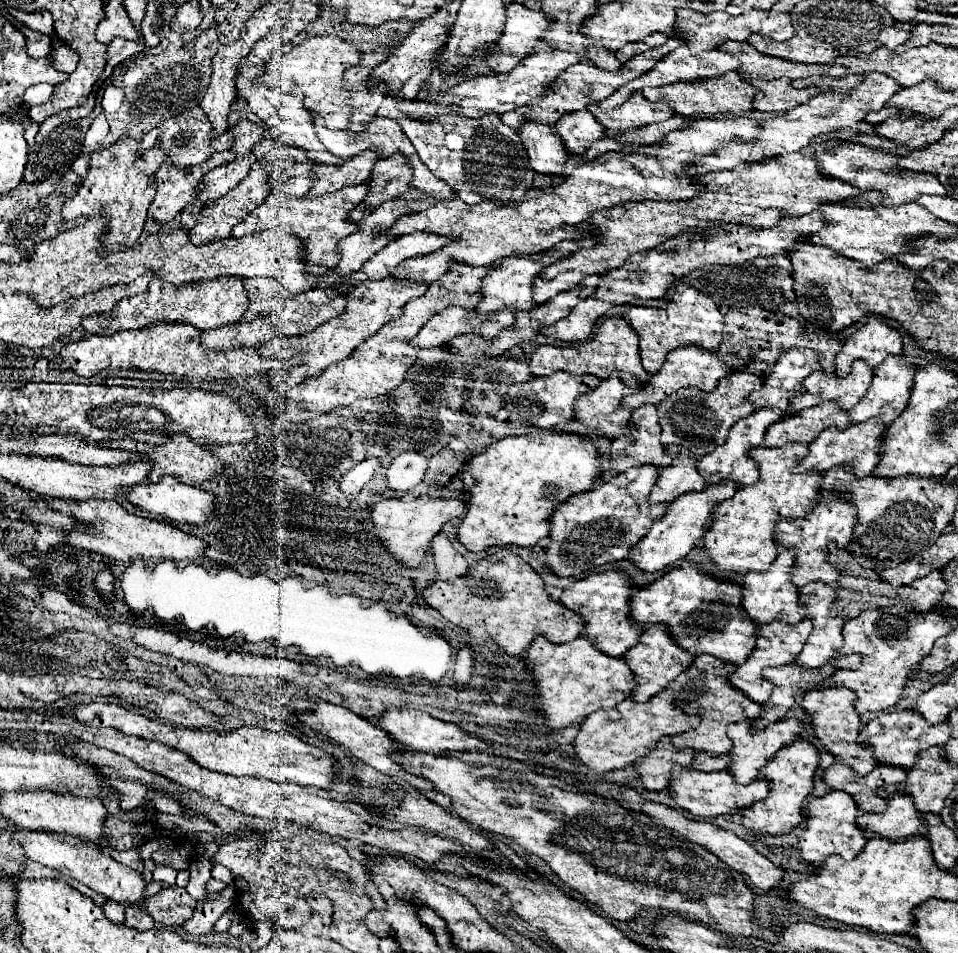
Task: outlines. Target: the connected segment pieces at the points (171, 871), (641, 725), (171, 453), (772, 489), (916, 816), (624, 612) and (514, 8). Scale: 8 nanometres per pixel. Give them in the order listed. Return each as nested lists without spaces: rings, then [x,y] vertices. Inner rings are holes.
[[[155,868],[153,872],[153,880],[155,882],[161,882],[163,886],[161,888],[169,888],[169,886],[175,886],[175,868]]]
[[[661,690],[659,694],[655,694],[643,704],[627,698],[621,706],[617,706],[617,710],[621,712],[621,718],[615,722],[609,720],[607,712],[595,712],[587,716],[573,742],[575,756],[579,758],[579,762],[589,766],[595,774],[605,774],[637,762],[641,756],[645,756],[645,752],[649,752],[651,746],[657,744],[659,738],[675,736],[691,728],[697,728],[701,722],[699,716],[683,714],[671,700],[673,700],[671,690]]]
[[[175,434],[171,438],[167,438],[167,442],[161,442],[161,444],[155,444],[155,446],[149,446],[149,444],[141,444],[141,442],[135,442],[131,438],[121,438],[121,440],[101,440],[97,442],[99,448],[117,448],[117,450],[129,450],[129,452],[135,452],[143,458],[143,462],[149,462],[151,464],[151,472],[147,477],[147,480],[153,483],[157,483],[163,474],[169,474],[185,482],[185,484],[201,484],[205,482],[209,476],[215,476],[219,470],[221,470],[221,462],[215,460],[215,456],[211,456],[211,452],[207,450],[207,446],[199,440],[191,440],[189,436],[181,436],[181,434]]]
[[[787,444],[787,448],[751,448],[749,458],[757,462],[759,480],[747,488],[737,488],[735,496],[715,508],[715,520],[703,534],[703,550],[719,572],[747,574],[765,572],[779,546],[773,540],[773,528],[779,520],[795,520],[807,516],[819,498],[819,476],[815,472],[793,474],[791,468],[799,464],[799,456],[807,452],[805,444]]]
[[[895,794],[887,798],[887,808],[879,814],[859,814],[855,824],[863,832],[877,834],[891,842],[909,838],[909,836],[925,836],[927,826],[921,820],[921,814],[915,812],[911,804],[911,796]]]
[[[609,570],[603,574],[593,574],[593,576],[587,576],[583,580],[571,582],[563,590],[563,596],[559,602],[583,618],[583,622],[585,622],[583,634],[591,640],[591,644],[599,652],[603,652],[611,658],[623,658],[627,648],[631,648],[631,644],[635,644],[635,640],[639,640],[639,632],[643,632],[629,618],[631,590],[633,590],[633,586],[625,574]]]
[[[517,2],[509,4],[505,8],[503,34],[499,36],[497,52],[493,52],[491,56],[485,56],[491,72],[509,72],[527,56],[527,52],[529,57],[552,49],[545,41],[537,38],[539,32],[547,30],[547,24],[551,24],[551,20],[547,20],[543,12],[529,10]],[[532,50],[535,53],[530,54]]]

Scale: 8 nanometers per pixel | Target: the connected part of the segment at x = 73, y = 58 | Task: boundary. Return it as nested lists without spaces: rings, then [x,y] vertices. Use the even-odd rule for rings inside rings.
[[[53,46],[51,52],[49,52],[49,58],[51,58],[51,66],[55,70],[67,72],[67,74],[75,72],[77,62],[79,62],[77,52],[71,52],[67,46]]]

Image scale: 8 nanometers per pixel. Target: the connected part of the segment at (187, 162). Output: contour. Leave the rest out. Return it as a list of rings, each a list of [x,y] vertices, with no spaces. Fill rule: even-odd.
[[[197,106],[191,112],[183,112],[183,116],[173,116],[173,120],[167,120],[167,124],[163,124],[163,128],[155,128],[153,140],[141,140],[137,154],[143,156],[149,148],[157,144],[165,152],[167,162],[173,164],[175,168],[189,168],[209,160],[211,156],[199,156],[195,136],[189,134],[191,116],[193,116],[193,128],[211,130],[211,124],[207,124],[207,118],[203,116],[203,112],[199,112]]]

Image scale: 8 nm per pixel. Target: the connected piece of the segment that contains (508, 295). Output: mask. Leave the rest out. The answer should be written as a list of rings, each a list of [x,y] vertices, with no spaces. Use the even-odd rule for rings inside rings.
[[[551,252],[551,258],[545,260],[533,260],[535,256],[509,256],[503,258],[503,262],[497,262],[493,270],[487,272],[483,278],[483,284],[479,288],[481,302],[475,306],[475,312],[489,314],[503,310],[505,306],[513,306],[517,310],[531,310],[531,280],[535,280],[535,272],[541,272],[547,264],[563,258],[561,252]]]

